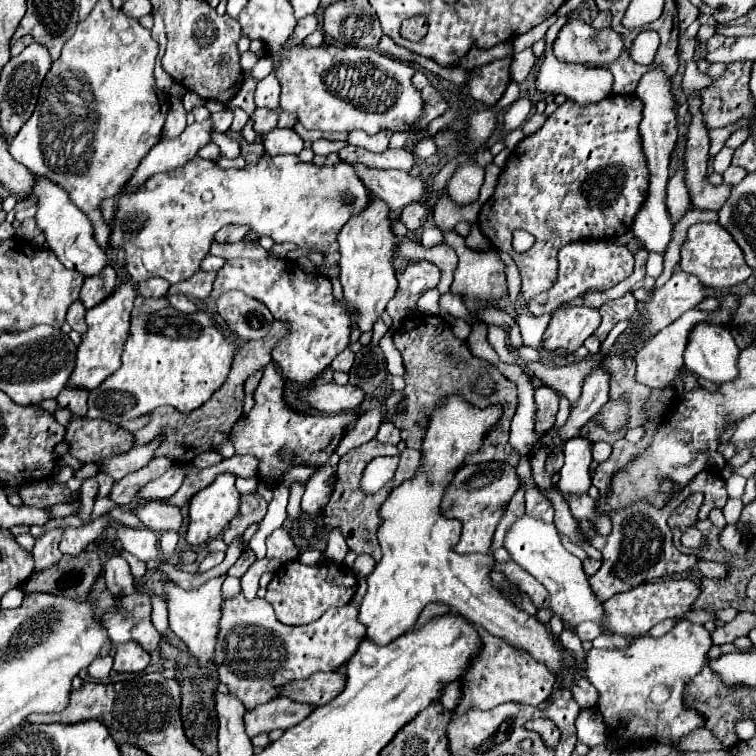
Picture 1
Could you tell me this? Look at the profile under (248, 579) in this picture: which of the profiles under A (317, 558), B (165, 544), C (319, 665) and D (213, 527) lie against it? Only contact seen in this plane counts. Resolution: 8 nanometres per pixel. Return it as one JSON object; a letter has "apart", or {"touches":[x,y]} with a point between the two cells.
{"A":"apart","B":"apart","C":{"touches":[247,599]},"D":"apart"}

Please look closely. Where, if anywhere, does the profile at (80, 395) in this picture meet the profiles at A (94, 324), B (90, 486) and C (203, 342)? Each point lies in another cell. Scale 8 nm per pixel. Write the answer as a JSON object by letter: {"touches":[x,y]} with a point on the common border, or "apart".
{"A":{"touches":[79,387]},"B":"apart","C":{"touches":[87,404]}}

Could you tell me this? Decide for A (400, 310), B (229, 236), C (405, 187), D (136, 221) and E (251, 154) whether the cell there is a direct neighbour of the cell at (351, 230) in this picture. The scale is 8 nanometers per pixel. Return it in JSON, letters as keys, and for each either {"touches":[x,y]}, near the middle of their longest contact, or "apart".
{"A":{"touches":[395,292]},"B":"apart","C":{"touches":[382,200]},"D":{"touches":[350,219]},"E":"apart"}

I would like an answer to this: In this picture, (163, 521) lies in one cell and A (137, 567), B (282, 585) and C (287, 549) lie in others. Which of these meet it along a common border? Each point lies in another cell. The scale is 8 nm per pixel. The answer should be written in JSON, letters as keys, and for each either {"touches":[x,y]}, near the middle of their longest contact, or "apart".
{"A":"apart","B":"apart","C":"apart"}

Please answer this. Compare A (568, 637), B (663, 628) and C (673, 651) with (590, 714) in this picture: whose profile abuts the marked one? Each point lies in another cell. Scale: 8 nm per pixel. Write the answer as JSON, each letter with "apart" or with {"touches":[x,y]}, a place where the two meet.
{"A":"apart","B":"apart","C":{"touches":[603,720]}}

